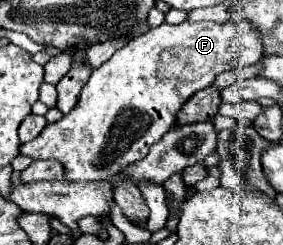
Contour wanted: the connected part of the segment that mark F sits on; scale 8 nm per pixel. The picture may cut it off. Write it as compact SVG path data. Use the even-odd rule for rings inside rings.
M241 18L241 20L237 20L237 22L229 22L229 24L219 24L219 22L189 22L189 20L185 20L185 22L181 22L181 24L167 24L167 22L163 22L161 26L149 30L149 32L145 32L143 36L139 36L139 38L131 40L129 44L125 44L125 46L123 46L121 50L117 50L103 66L95 68L93 74L91 74L91 78L89 78L89 82L87 82L85 88L81 90L81 98L79 98L77 106L75 106L69 114L65 114L59 122L47 124L45 130L43 130L35 140L23 144L23 146L21 146L21 154L29 156L29 158L33 158L33 160L49 160L49 158L59 160L59 162L65 166L65 180L71 180L71 182L77 182L77 180L109 180L109 178L113 178L115 174L119 174L127 164L133 164L133 162L145 158L147 150L149 150L155 142L159 142L161 134L165 134L165 132L175 124L177 112L181 110L181 106L183 106L195 92L199 92L199 90L203 90L203 88L209 88L209 86L213 84L213 80L215 80L221 72L227 72L227 70L231 70L233 66L251 66L251 64L255 64L263 54L265 54L265 50L263 50L263 46L261 46L259 32L257 32L257 28L255 28L249 20L245 20L245 18Z

